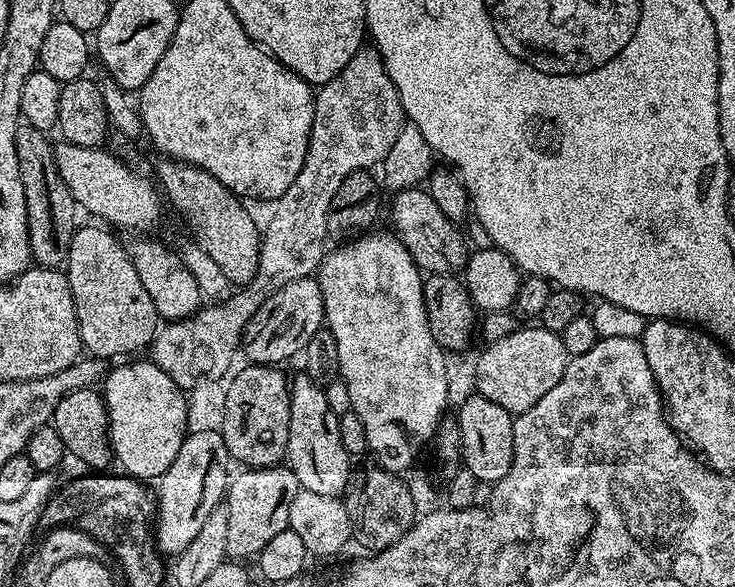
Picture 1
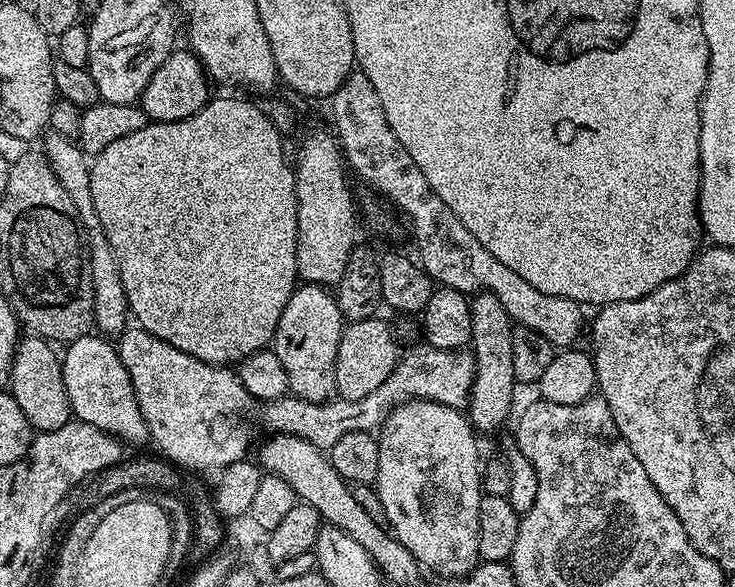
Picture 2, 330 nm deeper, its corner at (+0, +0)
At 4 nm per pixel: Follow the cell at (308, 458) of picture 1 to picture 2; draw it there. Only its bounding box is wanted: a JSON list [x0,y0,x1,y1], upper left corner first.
[274,282,346,404]

